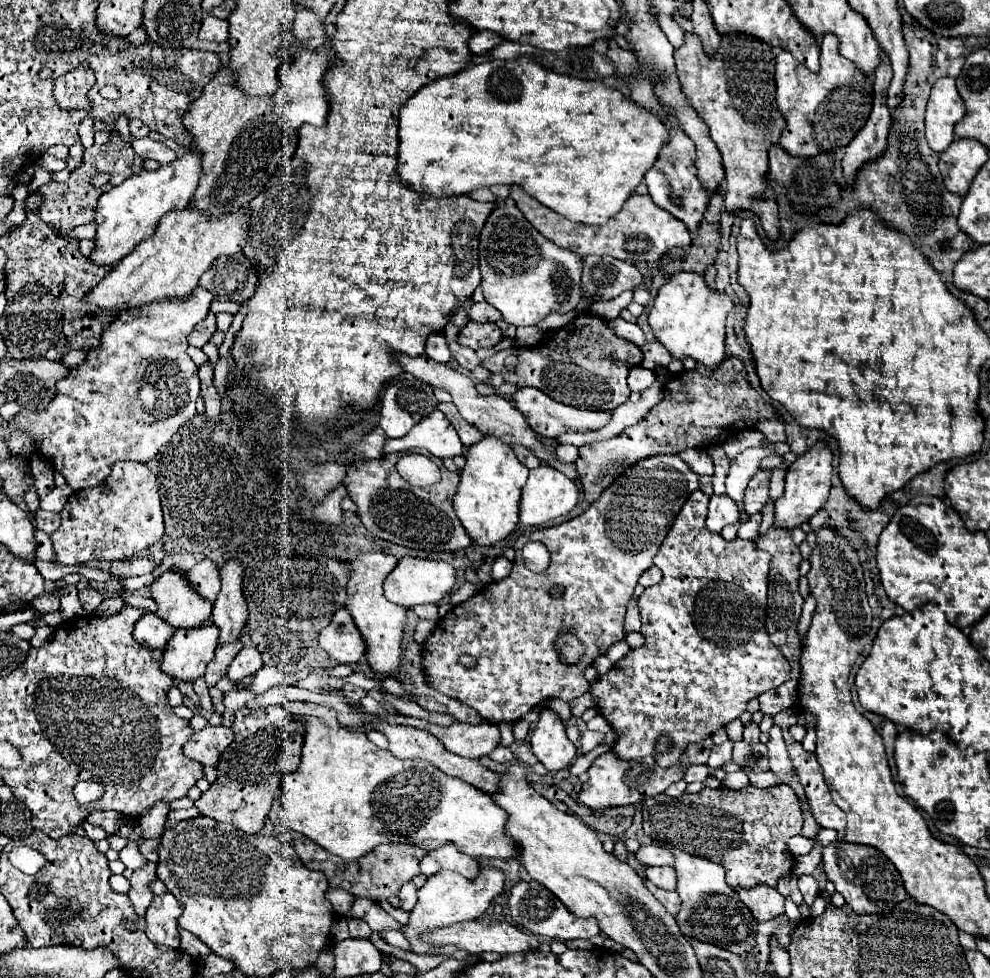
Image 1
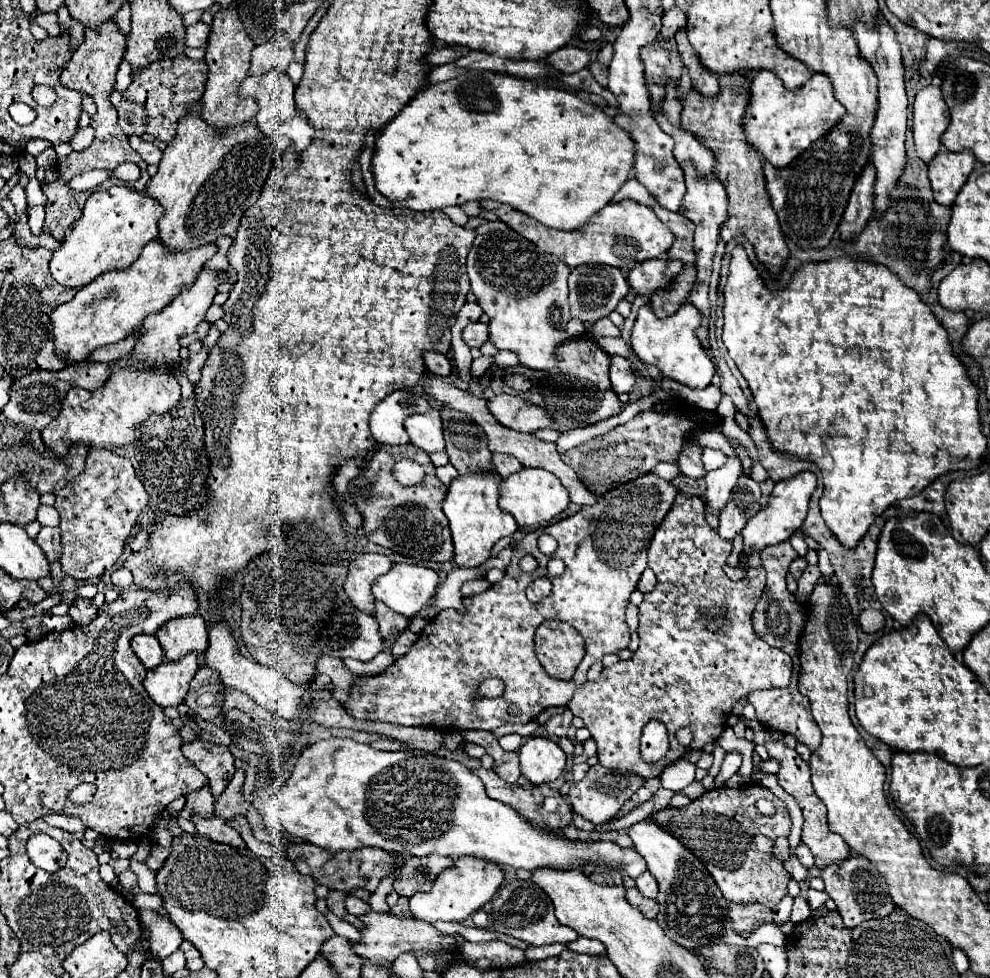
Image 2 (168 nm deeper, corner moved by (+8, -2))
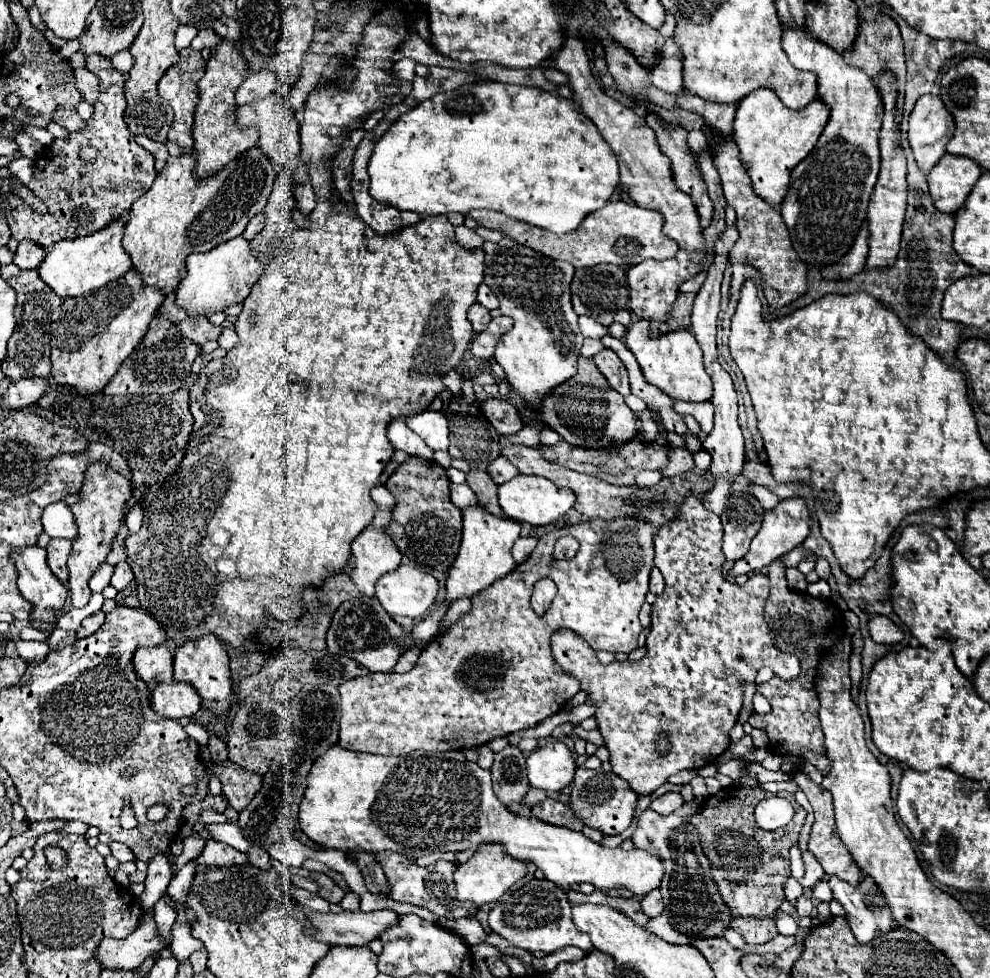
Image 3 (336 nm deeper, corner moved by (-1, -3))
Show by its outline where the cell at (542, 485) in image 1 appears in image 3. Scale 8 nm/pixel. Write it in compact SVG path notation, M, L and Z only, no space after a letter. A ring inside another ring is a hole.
M518 475L512 481L506 481L498 489L498 499L502 511L516 521L524 521L530 525L548 525L562 517L568 509L572 509L576 495L568 487L558 487L546 477L538 475Z

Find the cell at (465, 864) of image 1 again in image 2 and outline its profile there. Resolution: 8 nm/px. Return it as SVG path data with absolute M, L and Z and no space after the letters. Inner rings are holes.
M431 854L425 858L407 858L405 864L399 870L399 876L395 878L393 890L399 896L413 896L417 892L429 892L433 880L441 874L441 870L449 868L453 864L451 858L441 854Z

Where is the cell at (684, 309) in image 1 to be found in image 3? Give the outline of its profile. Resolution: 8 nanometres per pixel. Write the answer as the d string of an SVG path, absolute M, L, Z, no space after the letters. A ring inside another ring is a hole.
M640 319L640 321L636 321L628 327L626 347L634 353L634 357L640 363L642 373L644 373L648 383L660 387L664 393L668 393L674 399L710 401L710 397L712 397L712 379L706 373L702 349L700 349L700 345L694 339L690 329L670 331L670 333L658 335L658 339L652 339L650 321Z

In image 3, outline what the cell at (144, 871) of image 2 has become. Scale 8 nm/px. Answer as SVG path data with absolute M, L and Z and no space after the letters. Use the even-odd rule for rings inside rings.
M170 897L170 901L172 901L170 905L176 907L176 913L178 913L178 917L176 917L176 925L174 925L174 929L172 929L172 937L174 937L174 941L172 941L170 949L172 949L172 953L176 955L178 961L188 961L188 957L190 957L194 951L198 951L198 949L202 947L202 943L190 935L188 913L184 911L184 907L182 907L180 903L176 903L172 897Z

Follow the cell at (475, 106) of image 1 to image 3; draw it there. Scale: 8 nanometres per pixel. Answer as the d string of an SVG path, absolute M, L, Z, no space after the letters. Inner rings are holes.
M476 81L476 83L466 83L458 89L452 91L444 91L438 93L426 101L422 101L420 105L416 105L414 109L410 109L408 113L400 115L390 129L378 139L376 149L372 151L370 163L368 163L368 175L370 175L370 195L376 197L376 201L380 201L382 205L392 205L400 211L414 211L422 217L428 215L448 215L452 211L458 211L462 215L470 213L472 209L494 209L494 211L502 211L508 217L526 221L530 225L548 229L552 233L572 233L578 229L578 225L596 209L604 207L612 193L618 189L620 185L620 171L618 171L618 161L610 149L610 145L606 145L606 141L602 139L600 131L596 129L596 125L578 109L578 105L572 99L564 99L558 93L550 93L538 87L526 87L526 85L508 85L508 83L498 83L498 81Z

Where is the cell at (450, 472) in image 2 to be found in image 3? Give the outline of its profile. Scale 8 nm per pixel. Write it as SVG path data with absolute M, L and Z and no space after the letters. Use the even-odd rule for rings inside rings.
M450 483L450 491L452 491L452 503L454 503L458 509L464 509L464 507L468 507L468 505L478 503L476 493L470 489L468 483Z

